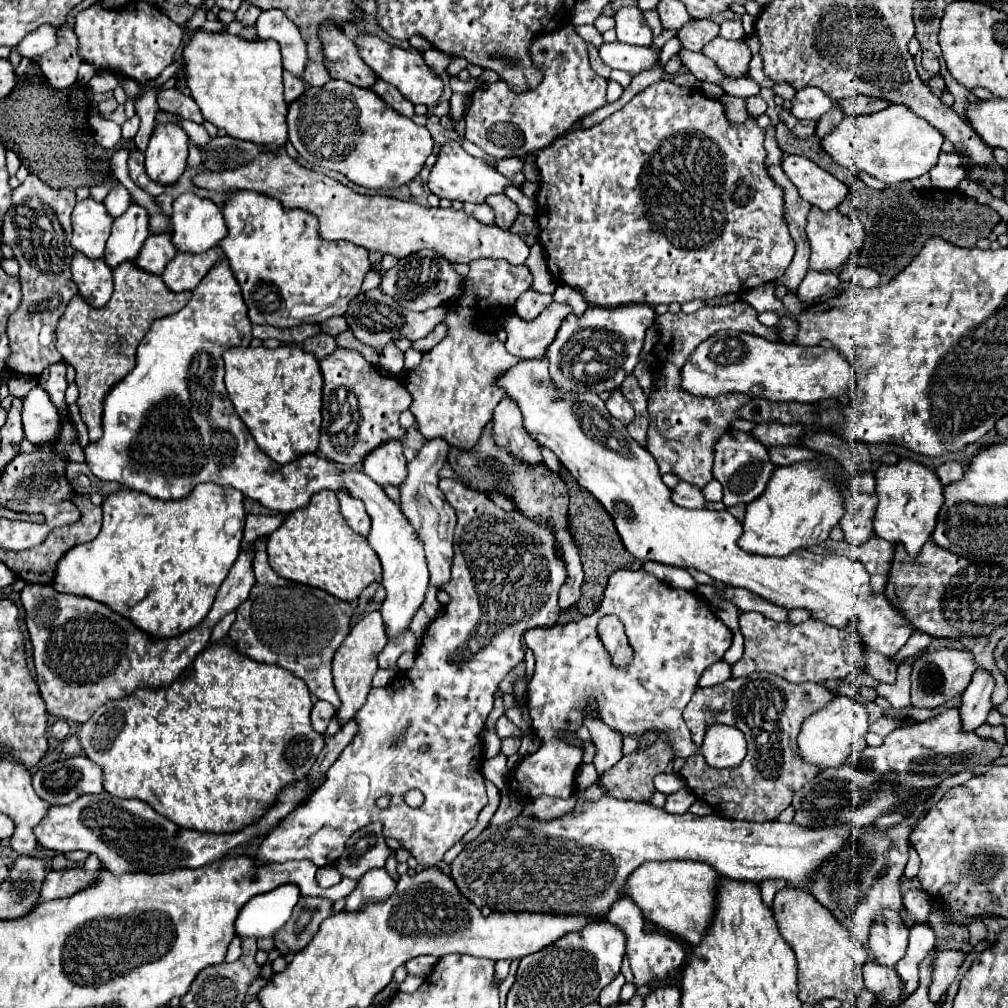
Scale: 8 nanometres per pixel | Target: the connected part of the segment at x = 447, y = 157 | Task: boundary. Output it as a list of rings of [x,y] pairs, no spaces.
[[[448,140],[440,154],[438,160],[430,172],[428,178],[428,188],[432,194],[438,198],[448,198],[448,200],[462,200],[462,202],[478,202],[482,204],[490,194],[498,194],[504,190],[504,186],[519,186],[526,181],[523,172],[519,172],[512,179],[504,178],[498,174],[496,168],[488,166],[484,160],[470,156],[458,142]]]

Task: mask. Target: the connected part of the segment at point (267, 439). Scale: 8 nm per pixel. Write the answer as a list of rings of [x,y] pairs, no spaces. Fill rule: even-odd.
[[[280,346],[268,350],[258,348],[230,348],[224,352],[226,364],[226,390],[228,398],[234,404],[236,414],[254,436],[258,448],[278,464],[288,464],[298,460],[304,454],[316,452],[320,442],[320,422],[322,422],[322,372],[318,360],[312,354],[306,354],[300,346]]]

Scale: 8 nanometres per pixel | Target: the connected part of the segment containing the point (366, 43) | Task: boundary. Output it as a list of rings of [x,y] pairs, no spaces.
[[[362,34],[356,46],[360,56],[376,72],[376,76],[388,84],[394,84],[406,100],[410,100],[412,104],[426,104],[426,106],[432,106],[438,102],[442,94],[442,80],[434,78],[432,70],[424,64],[424,58],[420,52],[406,52],[402,48],[394,48],[386,44],[384,40],[376,36],[368,36],[368,34]]]

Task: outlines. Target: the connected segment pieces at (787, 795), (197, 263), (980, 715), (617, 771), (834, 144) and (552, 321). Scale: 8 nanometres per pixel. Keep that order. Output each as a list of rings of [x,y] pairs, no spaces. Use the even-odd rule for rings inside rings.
[[[754,672],[748,678],[728,678],[710,688],[696,690],[684,710],[684,722],[692,734],[692,742],[702,746],[706,728],[712,724],[736,726],[748,742],[748,754],[740,766],[712,768],[702,754],[694,754],[680,770],[686,786],[698,800],[706,802],[714,814],[732,820],[768,822],[790,806],[792,794],[818,774],[818,766],[804,764],[796,746],[802,720],[826,706],[834,694],[814,682],[790,684],[784,678],[766,672]]]
[[[206,250],[206,254],[176,254],[166,266],[162,280],[172,292],[194,290],[216,260],[220,260],[218,250]]]
[[[976,670],[970,686],[962,694],[962,704],[958,708],[962,720],[962,732],[974,732],[986,722],[988,712],[992,710],[990,694],[994,690],[994,680],[988,672]]]
[[[658,738],[646,750],[624,756],[614,770],[608,770],[602,778],[604,786],[608,788],[608,796],[648,802],[650,794],[654,792],[654,776],[664,772],[672,758],[674,752],[662,738]]]
[[[892,104],[882,112],[846,116],[830,134],[822,138],[822,148],[840,166],[856,166],[886,184],[896,184],[926,174],[938,160],[942,142],[944,138],[938,130],[934,130],[934,126],[918,118],[910,108]]]
[[[552,302],[534,322],[522,322],[514,316],[510,316],[506,324],[506,348],[514,352],[528,350],[528,358],[544,358],[548,346],[554,342],[556,332],[564,318],[572,314],[572,308],[568,304]]]

